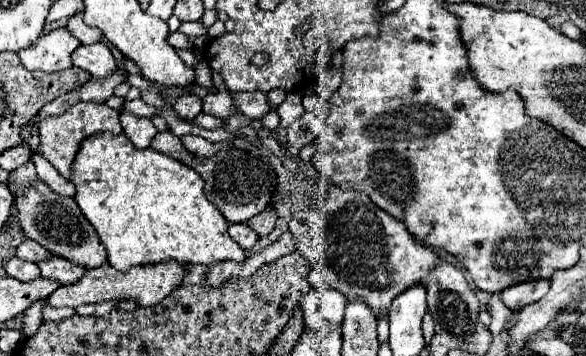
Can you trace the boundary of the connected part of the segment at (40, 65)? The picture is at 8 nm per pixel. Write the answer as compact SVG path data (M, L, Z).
M55 28L47 32L33 48L25 48L17 52L21 66L27 70L43 70L43 72L57 72L67 70L71 66L71 52L81 42L69 34L65 28Z

